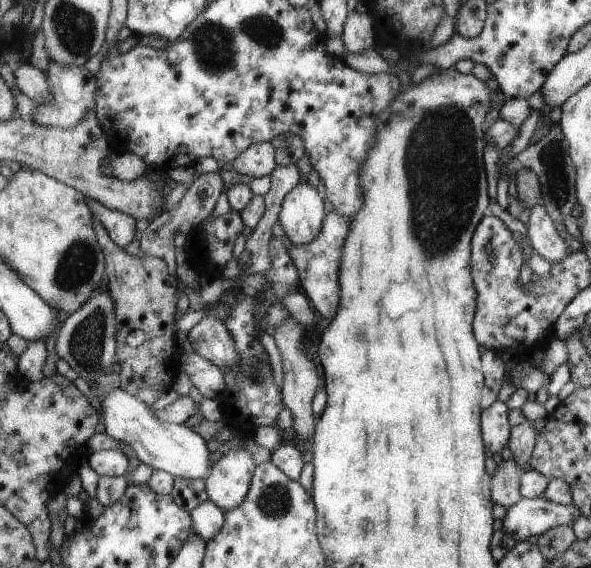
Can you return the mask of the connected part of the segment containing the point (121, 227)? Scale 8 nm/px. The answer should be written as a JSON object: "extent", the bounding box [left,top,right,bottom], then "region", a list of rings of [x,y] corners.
{"extent":[87,199,137,248],"region":[[[89,199],[87,205],[90,206],[92,215],[107,229],[107,234],[118,246],[123,248],[134,239],[137,226],[133,217],[108,209],[96,200]]]}

